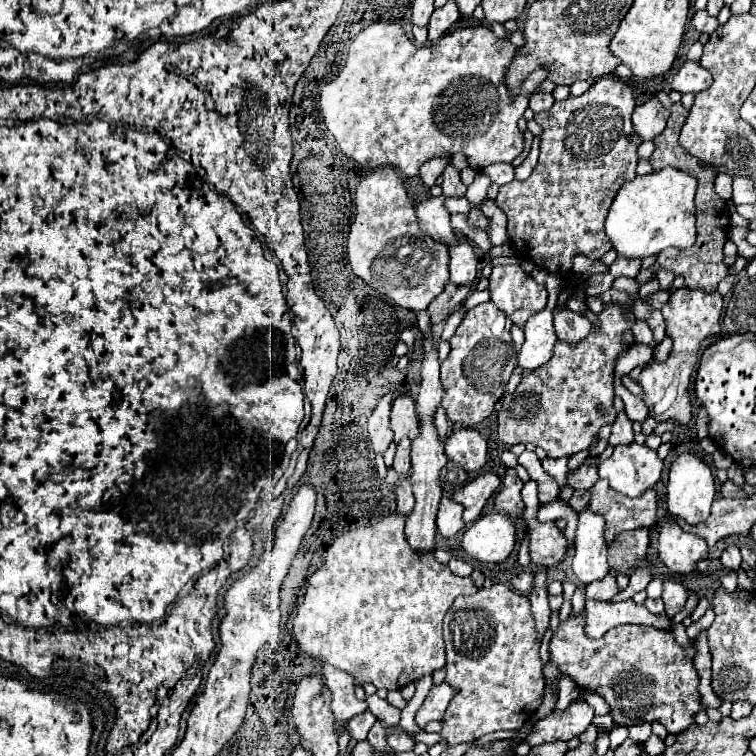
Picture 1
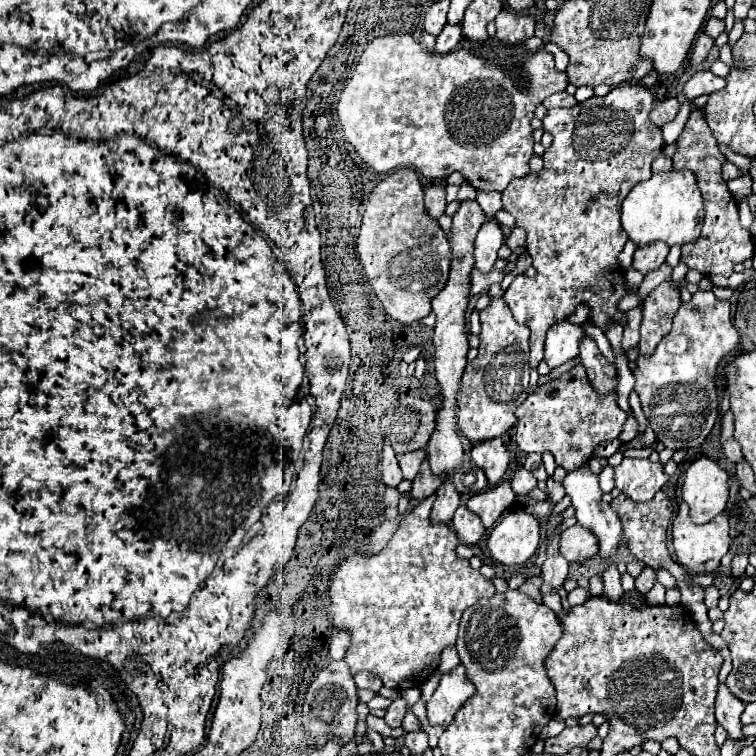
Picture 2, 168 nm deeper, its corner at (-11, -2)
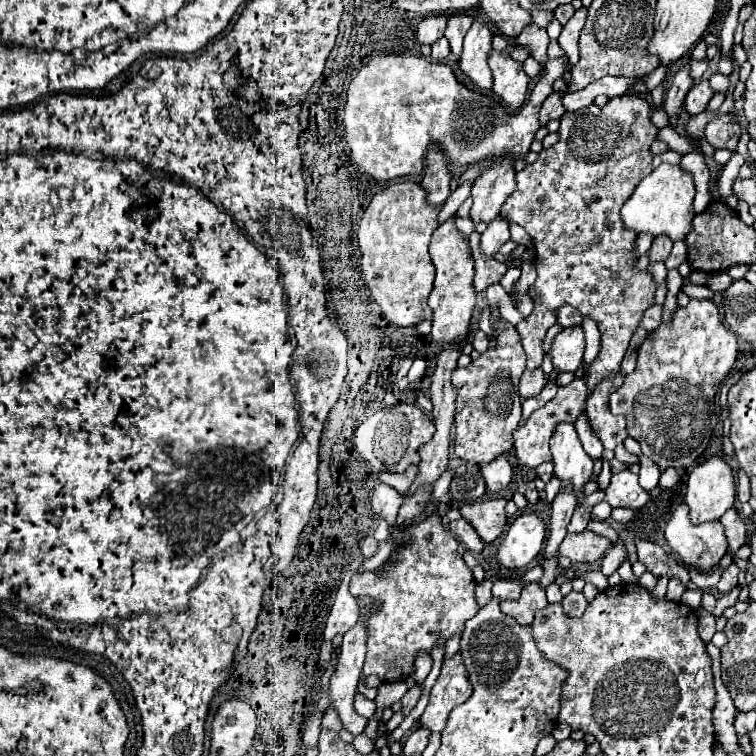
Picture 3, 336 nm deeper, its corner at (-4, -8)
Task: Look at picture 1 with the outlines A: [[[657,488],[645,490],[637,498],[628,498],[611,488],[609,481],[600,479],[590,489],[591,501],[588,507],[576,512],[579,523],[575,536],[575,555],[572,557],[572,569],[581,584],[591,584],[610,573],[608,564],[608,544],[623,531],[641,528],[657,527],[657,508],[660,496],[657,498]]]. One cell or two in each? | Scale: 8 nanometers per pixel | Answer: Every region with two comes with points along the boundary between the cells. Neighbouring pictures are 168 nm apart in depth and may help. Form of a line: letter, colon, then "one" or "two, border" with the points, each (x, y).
A: two, border (587, 507), (596, 511), (604, 518), (604, 539), (608, 543)

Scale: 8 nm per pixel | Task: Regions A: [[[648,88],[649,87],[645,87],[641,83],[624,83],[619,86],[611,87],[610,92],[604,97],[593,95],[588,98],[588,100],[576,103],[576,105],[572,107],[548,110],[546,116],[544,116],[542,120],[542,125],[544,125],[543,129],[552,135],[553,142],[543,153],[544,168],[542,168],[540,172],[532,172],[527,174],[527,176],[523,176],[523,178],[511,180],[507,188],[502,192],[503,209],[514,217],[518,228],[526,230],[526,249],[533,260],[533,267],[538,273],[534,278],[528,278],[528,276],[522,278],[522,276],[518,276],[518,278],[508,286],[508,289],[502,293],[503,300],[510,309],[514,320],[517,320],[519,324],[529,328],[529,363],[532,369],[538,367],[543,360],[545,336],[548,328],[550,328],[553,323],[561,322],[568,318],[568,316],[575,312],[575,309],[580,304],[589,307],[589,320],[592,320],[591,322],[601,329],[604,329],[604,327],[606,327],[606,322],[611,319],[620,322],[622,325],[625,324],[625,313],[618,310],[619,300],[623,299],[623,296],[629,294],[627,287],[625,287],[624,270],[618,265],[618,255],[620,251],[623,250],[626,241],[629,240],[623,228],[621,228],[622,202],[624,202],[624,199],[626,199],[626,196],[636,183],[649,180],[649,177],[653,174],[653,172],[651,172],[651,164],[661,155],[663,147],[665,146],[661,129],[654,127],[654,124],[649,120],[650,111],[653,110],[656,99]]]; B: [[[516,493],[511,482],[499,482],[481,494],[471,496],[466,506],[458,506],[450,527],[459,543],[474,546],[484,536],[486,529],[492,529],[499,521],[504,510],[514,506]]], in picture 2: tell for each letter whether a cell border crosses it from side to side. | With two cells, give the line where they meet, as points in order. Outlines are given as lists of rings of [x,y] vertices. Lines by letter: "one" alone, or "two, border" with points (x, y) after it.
A: one
B: two, border (465, 506), (479, 517), (479, 520), (486, 528)

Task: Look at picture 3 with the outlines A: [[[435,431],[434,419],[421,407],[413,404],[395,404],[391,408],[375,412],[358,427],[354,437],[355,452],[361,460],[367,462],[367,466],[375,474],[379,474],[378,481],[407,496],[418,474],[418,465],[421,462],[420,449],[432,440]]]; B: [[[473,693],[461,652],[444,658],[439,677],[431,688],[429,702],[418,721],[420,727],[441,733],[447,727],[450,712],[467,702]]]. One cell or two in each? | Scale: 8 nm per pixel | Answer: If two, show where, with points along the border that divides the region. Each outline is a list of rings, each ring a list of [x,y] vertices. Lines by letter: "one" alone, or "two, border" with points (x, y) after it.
A: two, border (417, 465), (412, 464), (402, 472), (382, 471), (379, 474)
B: one

